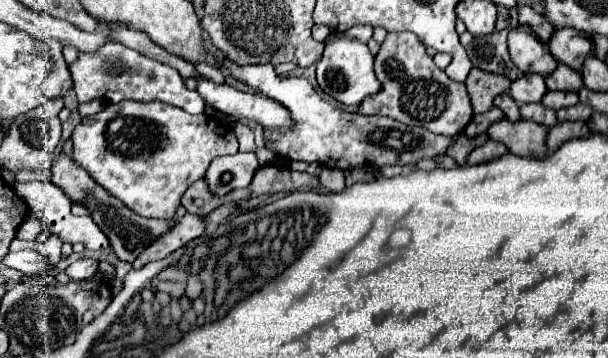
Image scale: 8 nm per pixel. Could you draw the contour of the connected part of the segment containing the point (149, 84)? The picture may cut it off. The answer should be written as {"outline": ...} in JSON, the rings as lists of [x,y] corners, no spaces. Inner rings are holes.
{"outline":[[[109,42],[103,48],[103,54],[79,54],[77,62],[69,66],[71,76],[73,76],[73,88],[77,92],[79,102],[89,102],[93,98],[109,100],[109,102],[121,102],[121,100],[139,100],[139,102],[167,102],[173,106],[183,108],[189,114],[203,114],[205,112],[205,102],[197,91],[191,91],[183,86],[183,78],[179,72],[167,64],[161,64],[153,58],[147,58],[139,54],[137,50],[131,50],[119,42]],[[111,60],[121,60],[125,70],[121,74],[111,74],[107,72],[107,64]]]}

